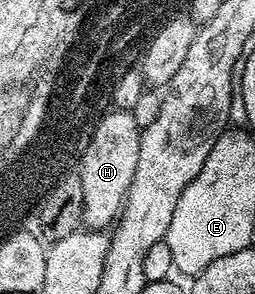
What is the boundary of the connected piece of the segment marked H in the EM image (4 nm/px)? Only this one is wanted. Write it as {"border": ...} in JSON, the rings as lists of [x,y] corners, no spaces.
{"border":[[[112,109],[107,112],[90,137],[90,145],[81,158],[83,226],[88,229],[108,229],[120,218],[124,200],[128,198],[134,169],[138,169],[141,124],[136,124],[131,110]]]}

